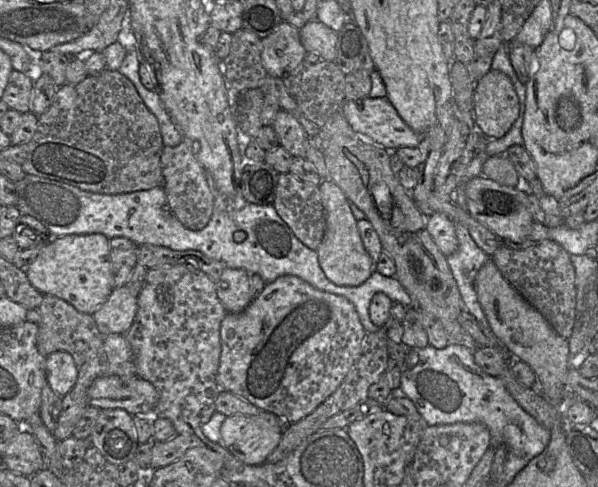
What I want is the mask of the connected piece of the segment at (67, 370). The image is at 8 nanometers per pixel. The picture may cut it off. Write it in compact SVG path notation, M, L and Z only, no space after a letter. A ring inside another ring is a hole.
M57 351L46 358L46 379L52 390L64 397L74 387L78 369L74 359L66 351Z

